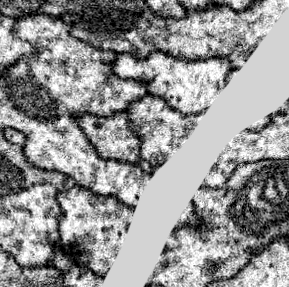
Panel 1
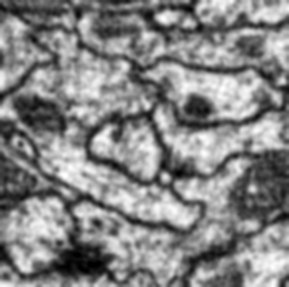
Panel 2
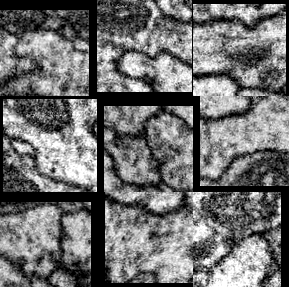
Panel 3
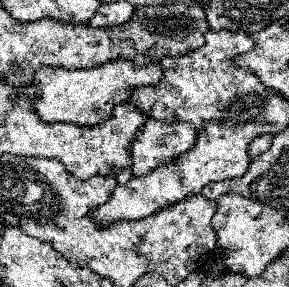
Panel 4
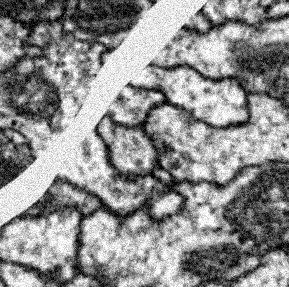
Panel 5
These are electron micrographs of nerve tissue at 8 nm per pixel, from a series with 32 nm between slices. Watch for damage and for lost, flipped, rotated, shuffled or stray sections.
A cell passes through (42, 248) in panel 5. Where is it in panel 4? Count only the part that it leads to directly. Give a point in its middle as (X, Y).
(248, 235)

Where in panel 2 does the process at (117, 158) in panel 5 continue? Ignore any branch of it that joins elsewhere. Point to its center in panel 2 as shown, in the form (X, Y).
(134, 143)

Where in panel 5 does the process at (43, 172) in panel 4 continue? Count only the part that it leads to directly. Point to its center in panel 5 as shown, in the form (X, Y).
(212, 239)

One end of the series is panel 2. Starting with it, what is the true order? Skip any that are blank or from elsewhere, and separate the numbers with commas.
2, 4, 1, 3, 5

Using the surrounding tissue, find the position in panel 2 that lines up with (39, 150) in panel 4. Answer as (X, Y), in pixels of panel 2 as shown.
(247, 148)

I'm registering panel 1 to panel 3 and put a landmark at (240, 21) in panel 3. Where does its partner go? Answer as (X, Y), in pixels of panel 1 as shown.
(228, 4)

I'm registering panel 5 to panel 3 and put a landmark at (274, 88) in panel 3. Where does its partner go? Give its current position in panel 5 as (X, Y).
(284, 94)

